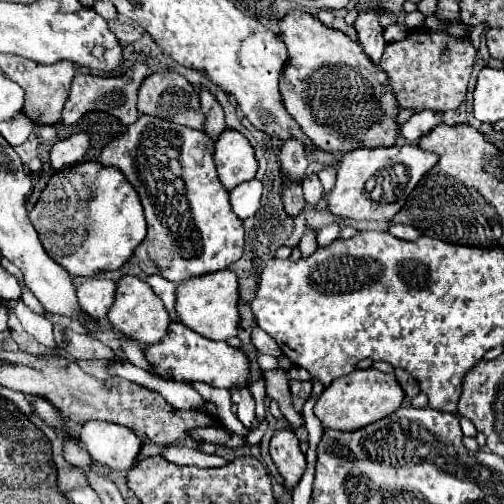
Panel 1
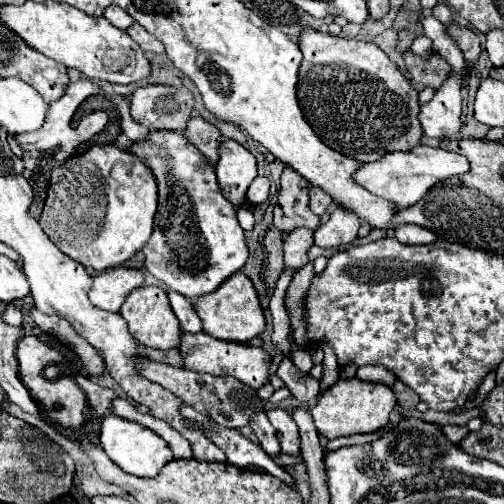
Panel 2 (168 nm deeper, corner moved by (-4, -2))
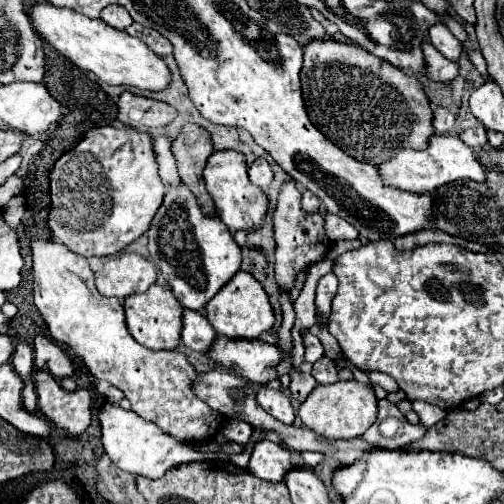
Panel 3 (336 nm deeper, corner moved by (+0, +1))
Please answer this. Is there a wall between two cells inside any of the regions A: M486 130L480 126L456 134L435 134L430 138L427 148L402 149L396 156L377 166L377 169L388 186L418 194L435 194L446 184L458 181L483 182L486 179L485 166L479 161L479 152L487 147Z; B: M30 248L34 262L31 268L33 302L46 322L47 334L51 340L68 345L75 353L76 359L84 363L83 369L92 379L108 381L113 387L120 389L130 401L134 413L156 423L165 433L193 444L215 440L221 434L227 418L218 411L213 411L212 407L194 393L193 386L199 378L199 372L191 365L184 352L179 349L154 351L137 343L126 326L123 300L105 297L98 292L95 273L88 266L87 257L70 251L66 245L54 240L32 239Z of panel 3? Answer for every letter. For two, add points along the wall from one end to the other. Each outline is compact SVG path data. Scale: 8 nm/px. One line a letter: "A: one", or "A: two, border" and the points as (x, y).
A: two, border (455, 135), (467, 144), (479, 151)
B: one

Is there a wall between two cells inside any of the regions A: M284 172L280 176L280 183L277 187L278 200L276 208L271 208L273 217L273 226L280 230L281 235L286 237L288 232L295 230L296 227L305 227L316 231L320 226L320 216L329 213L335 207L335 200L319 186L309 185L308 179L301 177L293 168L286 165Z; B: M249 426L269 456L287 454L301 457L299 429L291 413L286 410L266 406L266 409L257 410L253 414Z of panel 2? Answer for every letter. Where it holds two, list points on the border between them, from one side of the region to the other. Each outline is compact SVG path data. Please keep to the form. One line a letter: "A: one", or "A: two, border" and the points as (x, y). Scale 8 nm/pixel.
A: two, border (309, 185), (308, 206), (319, 217)
B: two, border (265, 409), (267, 420), (275, 431), (281, 453)

